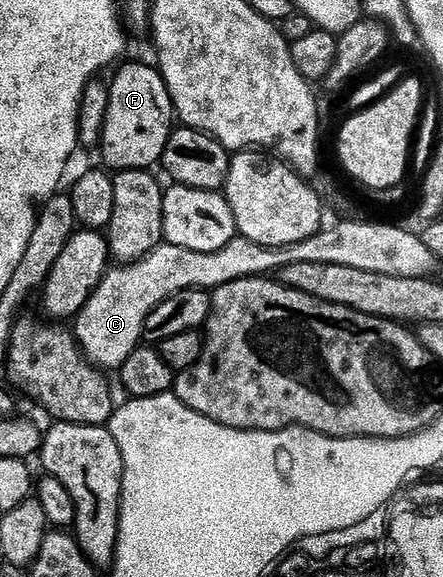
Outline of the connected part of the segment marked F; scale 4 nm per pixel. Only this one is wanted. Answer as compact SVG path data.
M137 61L124 65L116 70L113 81L108 82L107 119L103 123L99 154L113 171L152 170L153 164L156 166L162 160L168 139L175 130L173 100L160 68L140 65Z

